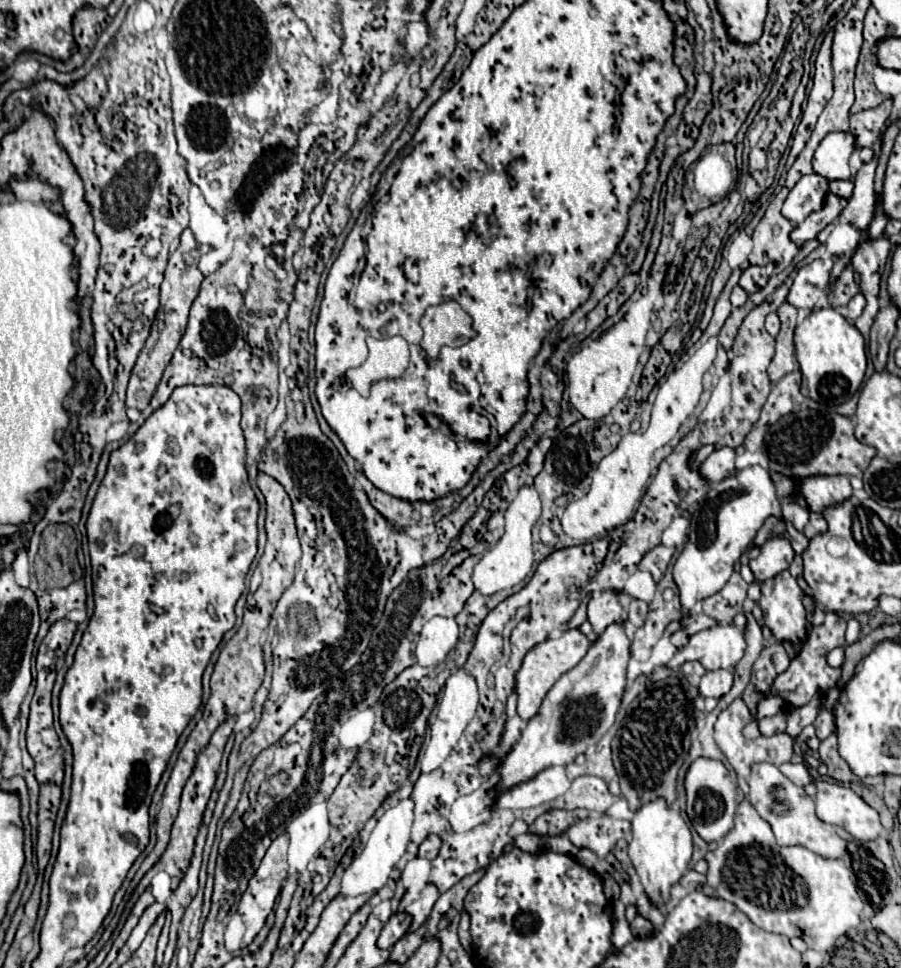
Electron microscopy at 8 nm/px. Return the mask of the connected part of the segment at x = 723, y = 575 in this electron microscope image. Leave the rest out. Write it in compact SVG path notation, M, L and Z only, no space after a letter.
M761 465L745 467L735 477L711 485L705 501L691 515L689 539L673 565L673 579L679 587L681 611L685 617L691 615L697 603L715 595L729 581L735 563L751 545L755 533L769 515L779 517L781 503L777 499L775 485L769 479L769 471Z

